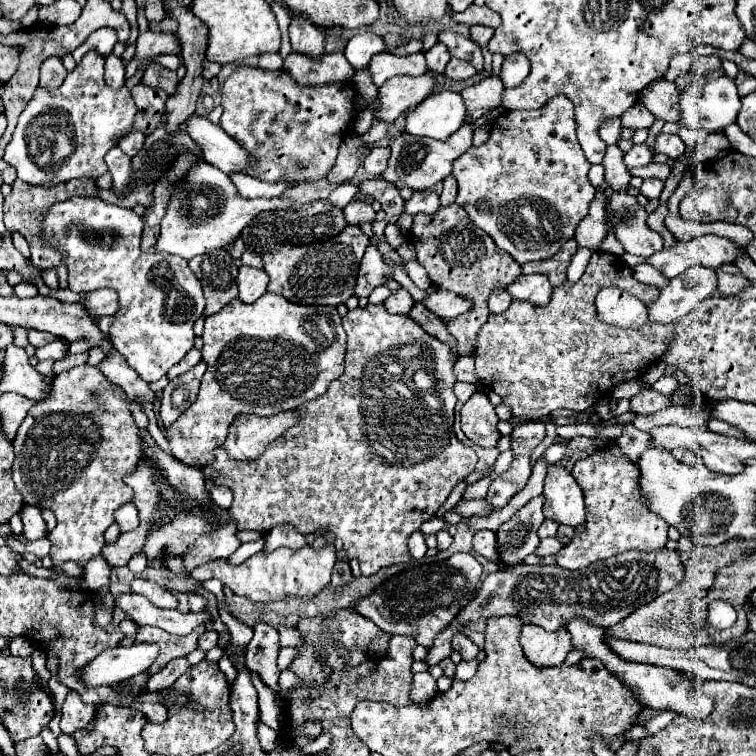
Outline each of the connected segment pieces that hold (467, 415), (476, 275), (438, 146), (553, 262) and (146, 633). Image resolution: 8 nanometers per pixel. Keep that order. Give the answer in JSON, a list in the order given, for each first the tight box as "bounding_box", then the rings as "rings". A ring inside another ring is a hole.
[{"bounding_box":[461,390,501,446],"rings":[[[479,390],[461,408],[461,430],[477,446],[497,446],[497,440],[501,438],[497,422],[499,418],[495,414],[495,406],[489,402],[487,394]]]},{"bounding_box":[413,204,522,356],"rings":[[[451,204],[441,206],[435,214],[417,214],[413,224],[413,246],[417,250],[419,264],[429,272],[429,280],[443,290],[455,292],[459,296],[473,300],[473,310],[461,314],[455,320],[447,322],[447,328],[457,338],[457,352],[461,356],[469,356],[477,344],[477,332],[487,322],[487,298],[489,294],[499,288],[511,284],[522,274],[521,266],[503,250],[491,242],[481,228],[477,228],[463,206]]]},{"bounding_box":[381,124,473,192],"rings":[[[463,124],[449,140],[439,142],[433,138],[421,138],[421,136],[411,136],[407,132],[401,132],[389,140],[389,150],[391,158],[387,162],[387,170],[381,174],[385,182],[391,182],[395,188],[411,188],[415,192],[429,190],[433,184],[445,180],[451,174],[451,164],[457,160],[461,154],[465,154],[471,148],[471,138],[473,138],[473,126]]]},{"bounding_box":[523,240,577,286],"rings":[[[571,240],[567,242],[555,256],[547,258],[547,260],[541,260],[541,262],[529,262],[529,264],[523,264],[523,272],[525,274],[531,274],[531,272],[539,272],[539,274],[545,274],[551,282],[551,286],[559,286],[565,282],[565,274],[567,274],[567,266],[573,258],[577,250],[577,242]]]},{"bounding_box":[137,626,205,674],"rings":[[[141,626],[139,634],[137,634],[137,642],[155,642],[161,648],[159,658],[151,664],[149,674],[159,672],[163,666],[167,666],[171,660],[179,658],[179,656],[187,656],[197,648],[197,640],[199,636],[205,632],[205,626],[201,626],[199,630],[195,630],[189,636],[171,636],[165,630],[159,628],[149,628],[149,626]]]}]

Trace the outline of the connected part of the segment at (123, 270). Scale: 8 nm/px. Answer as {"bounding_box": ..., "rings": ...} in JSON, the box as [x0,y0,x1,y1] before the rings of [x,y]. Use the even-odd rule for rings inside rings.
{"bounding_box":[39,196,205,382],"rings":[[[75,196],[51,206],[43,214],[39,228],[41,238],[51,248],[55,248],[61,256],[65,252],[69,290],[87,292],[97,288],[113,288],[117,292],[119,310],[113,316],[109,338],[139,378],[145,382],[155,382],[165,376],[173,364],[185,358],[195,342],[193,324],[205,308],[203,288],[185,258],[171,256],[167,252],[147,254],[141,250],[141,216],[129,208],[105,204],[101,198]],[[87,230],[97,234],[107,230],[115,232],[113,246],[107,248],[97,240],[89,240],[85,236]],[[171,292],[177,294],[173,300],[169,300]]]}

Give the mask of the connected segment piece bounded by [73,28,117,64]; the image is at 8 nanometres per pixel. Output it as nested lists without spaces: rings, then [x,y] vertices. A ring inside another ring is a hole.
[[[99,28],[95,34],[91,34],[91,36],[85,40],[85,44],[81,44],[81,46],[73,52],[73,58],[75,58],[75,62],[79,64],[81,58],[83,58],[89,50],[95,50],[97,54],[106,57],[112,52],[115,42],[117,42],[115,30],[111,30],[111,28]]]

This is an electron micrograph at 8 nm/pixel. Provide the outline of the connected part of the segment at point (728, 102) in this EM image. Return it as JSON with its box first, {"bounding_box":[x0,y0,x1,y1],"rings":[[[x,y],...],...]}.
{"bounding_box":[679,76,741,132],"rings":[[[701,76],[687,90],[681,92],[679,104],[681,104],[681,122],[687,128],[703,128],[707,132],[723,132],[725,126],[729,126],[737,120],[741,98],[737,94],[735,82],[729,80],[727,76],[721,76],[711,82]]]}

